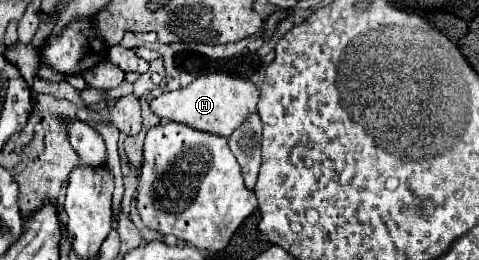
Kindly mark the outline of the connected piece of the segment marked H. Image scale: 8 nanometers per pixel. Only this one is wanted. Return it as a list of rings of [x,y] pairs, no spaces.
[[[205,74],[181,90],[157,96],[151,102],[151,110],[161,120],[187,124],[193,126],[195,130],[213,132],[217,136],[229,138],[229,134],[233,134],[233,130],[237,130],[237,126],[241,126],[245,118],[249,118],[249,114],[257,112],[257,100],[259,88],[251,80],[233,78],[227,74]]]

